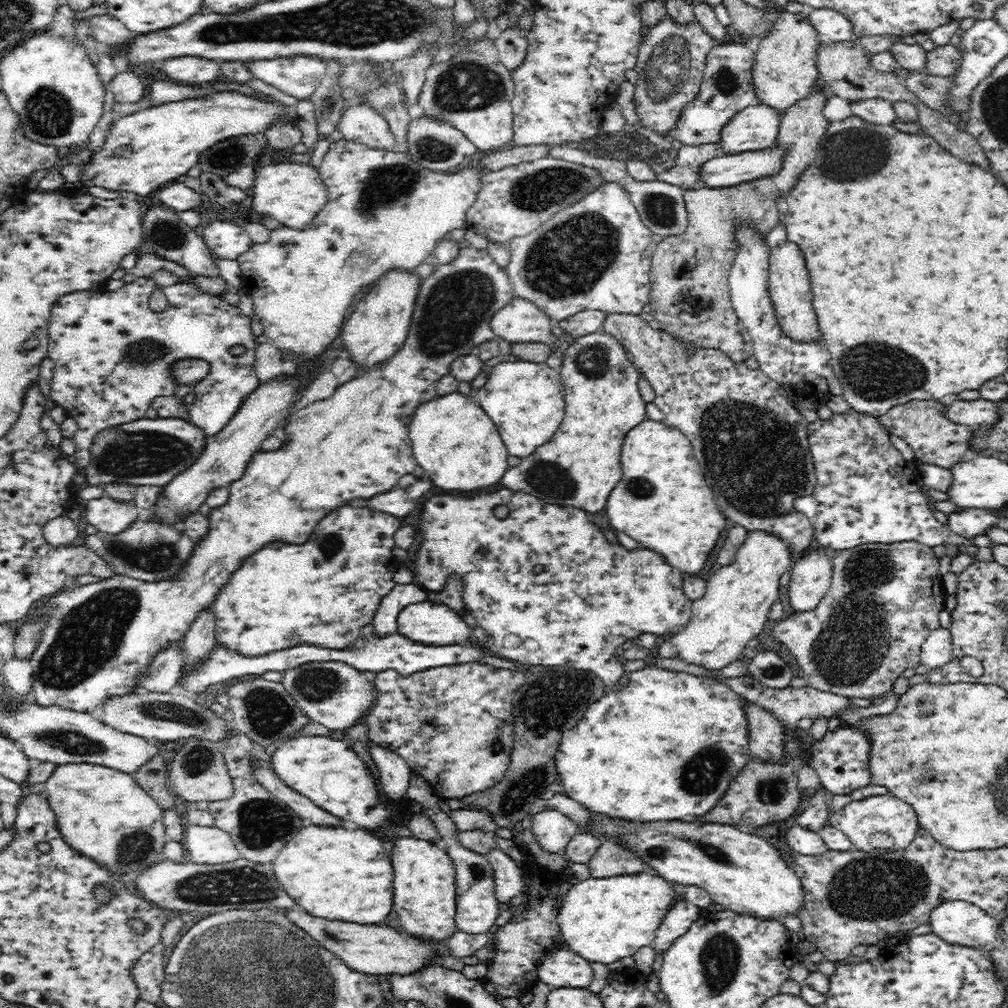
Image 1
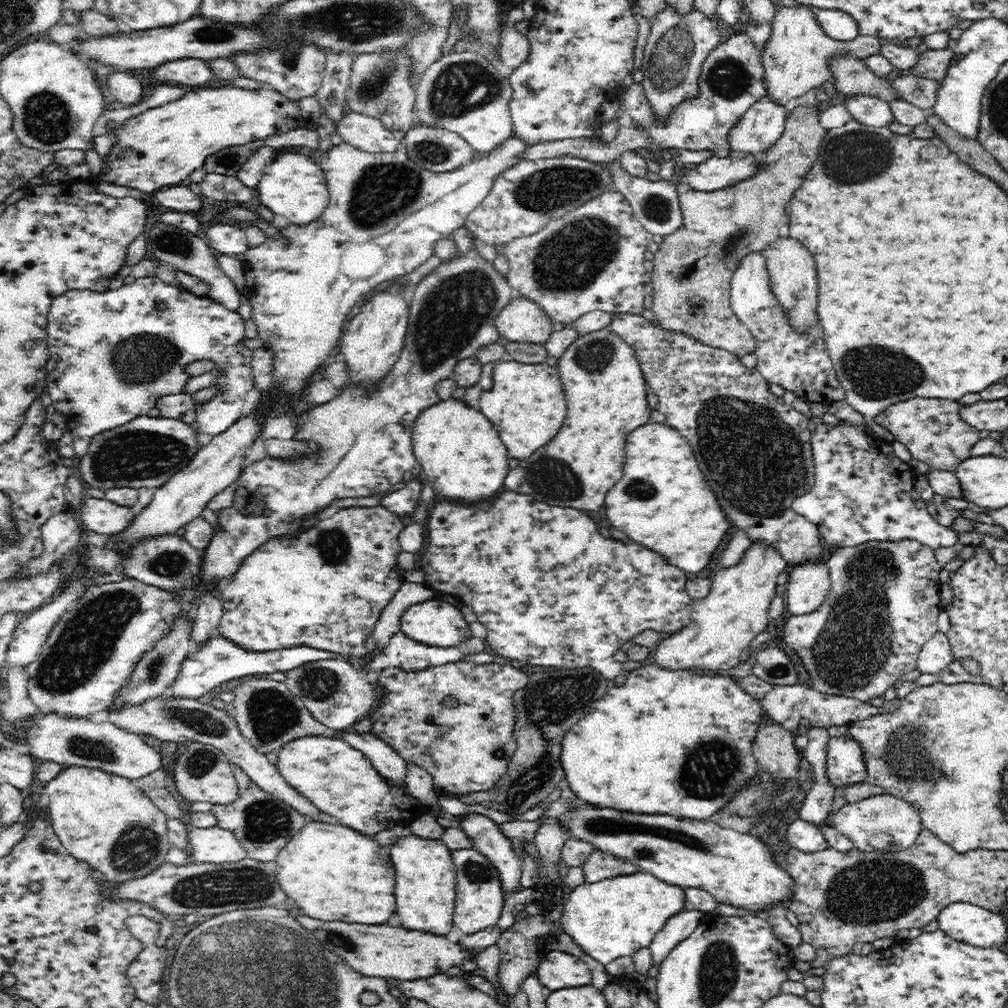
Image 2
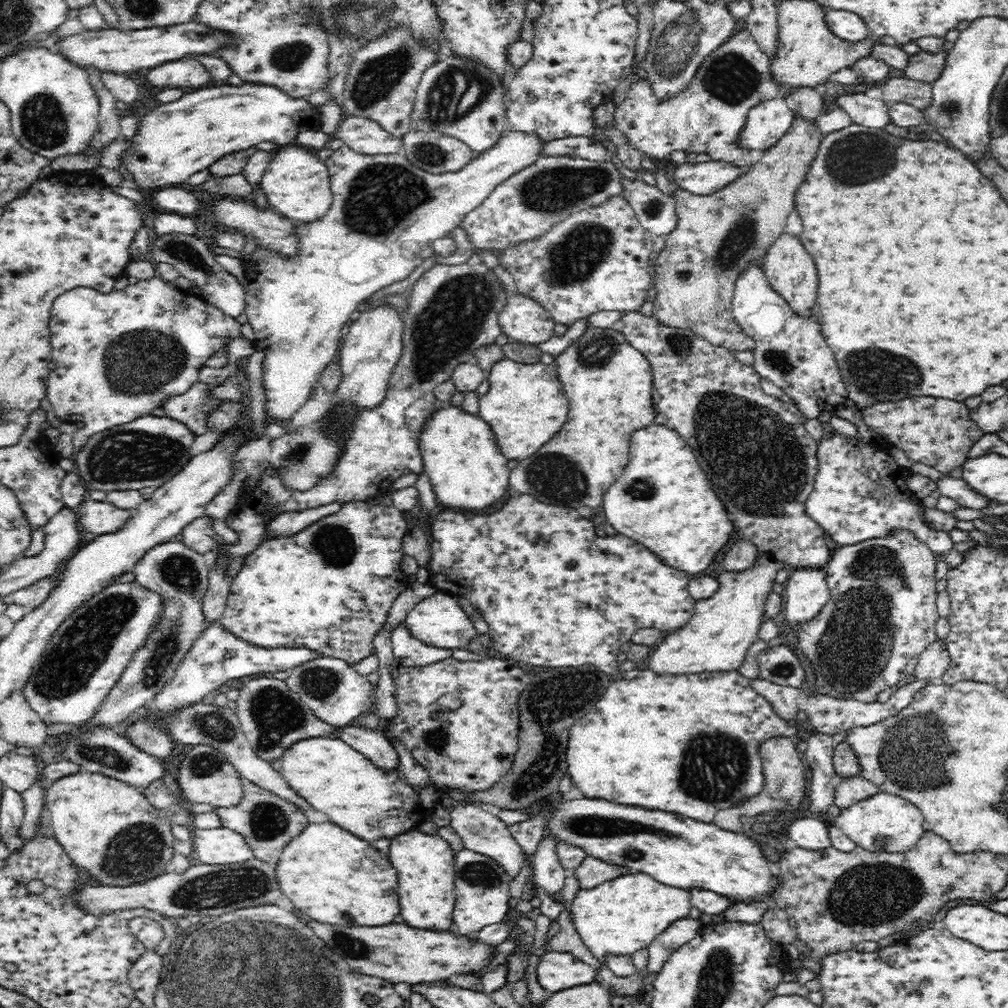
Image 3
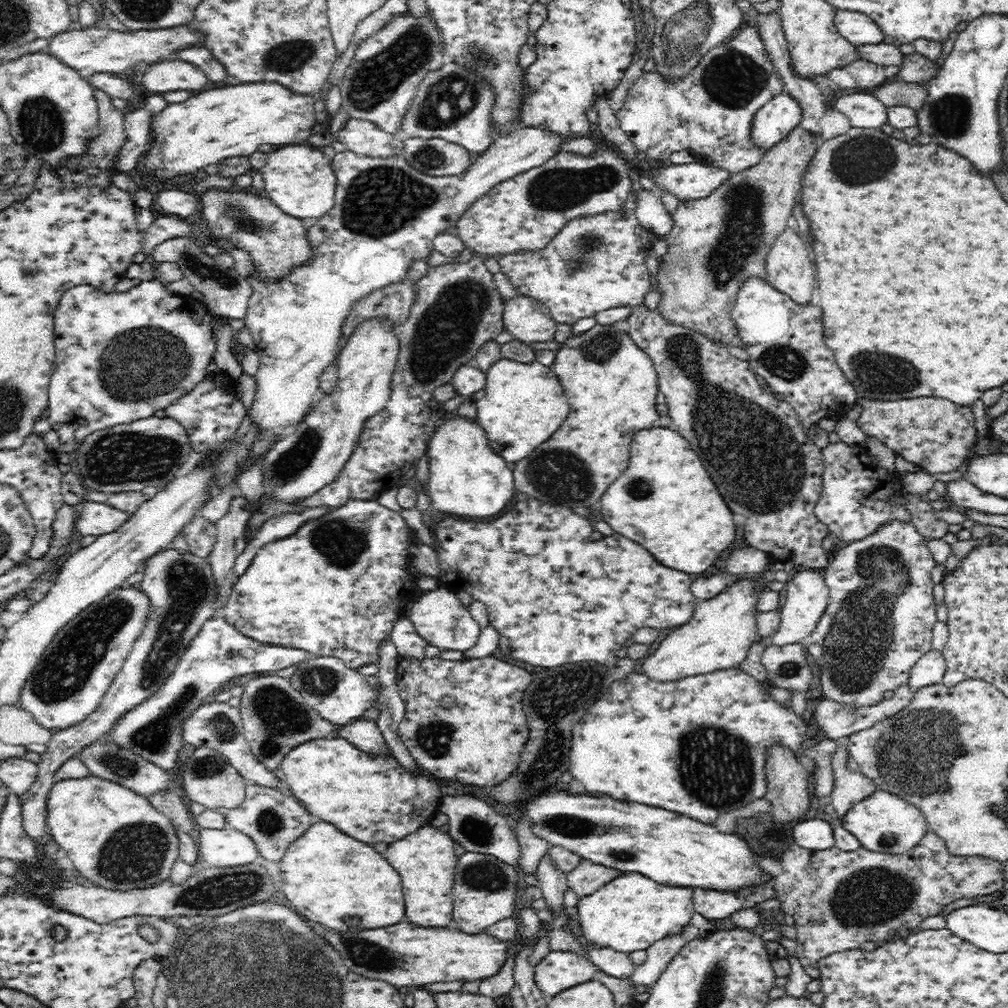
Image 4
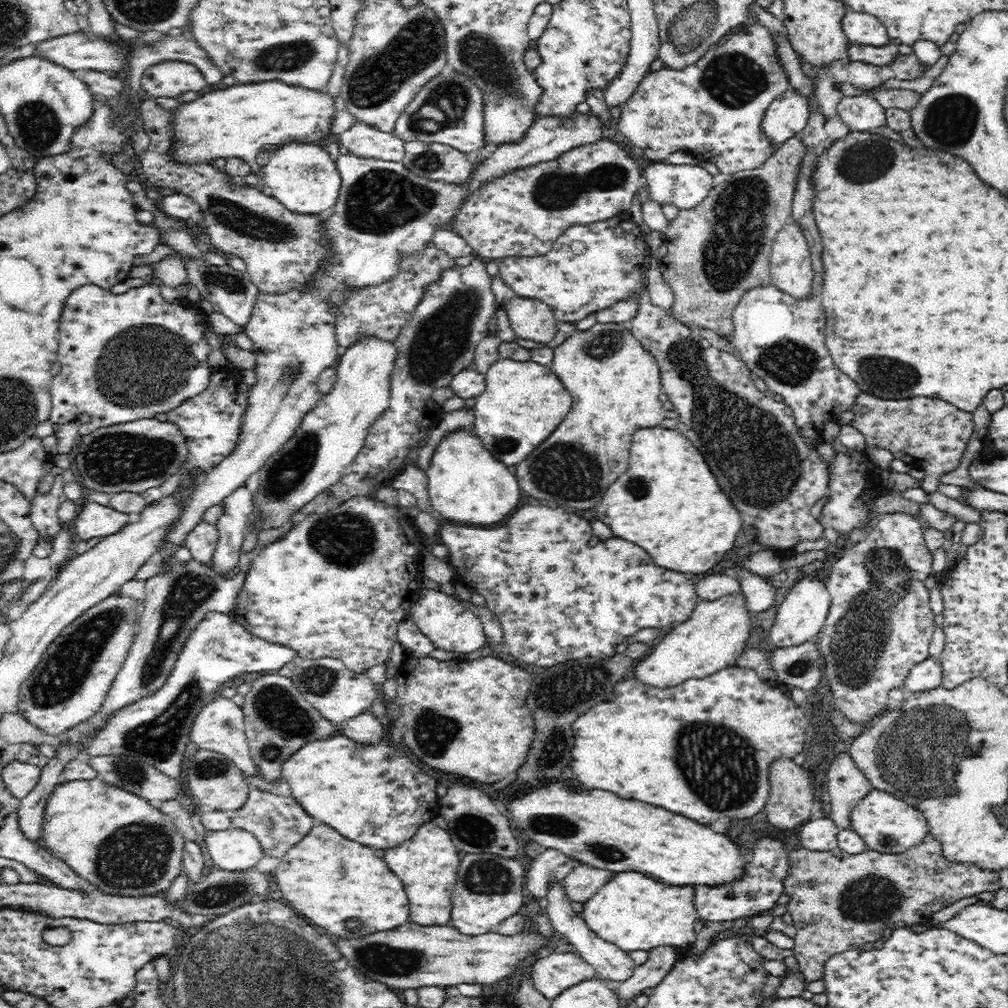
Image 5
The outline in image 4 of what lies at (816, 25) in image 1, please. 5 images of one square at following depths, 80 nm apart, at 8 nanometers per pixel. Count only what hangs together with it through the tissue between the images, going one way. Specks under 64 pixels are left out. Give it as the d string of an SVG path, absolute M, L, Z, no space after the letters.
M837 10L832 18L836 30L853 45L880 44L884 33L872 19L861 12Z

